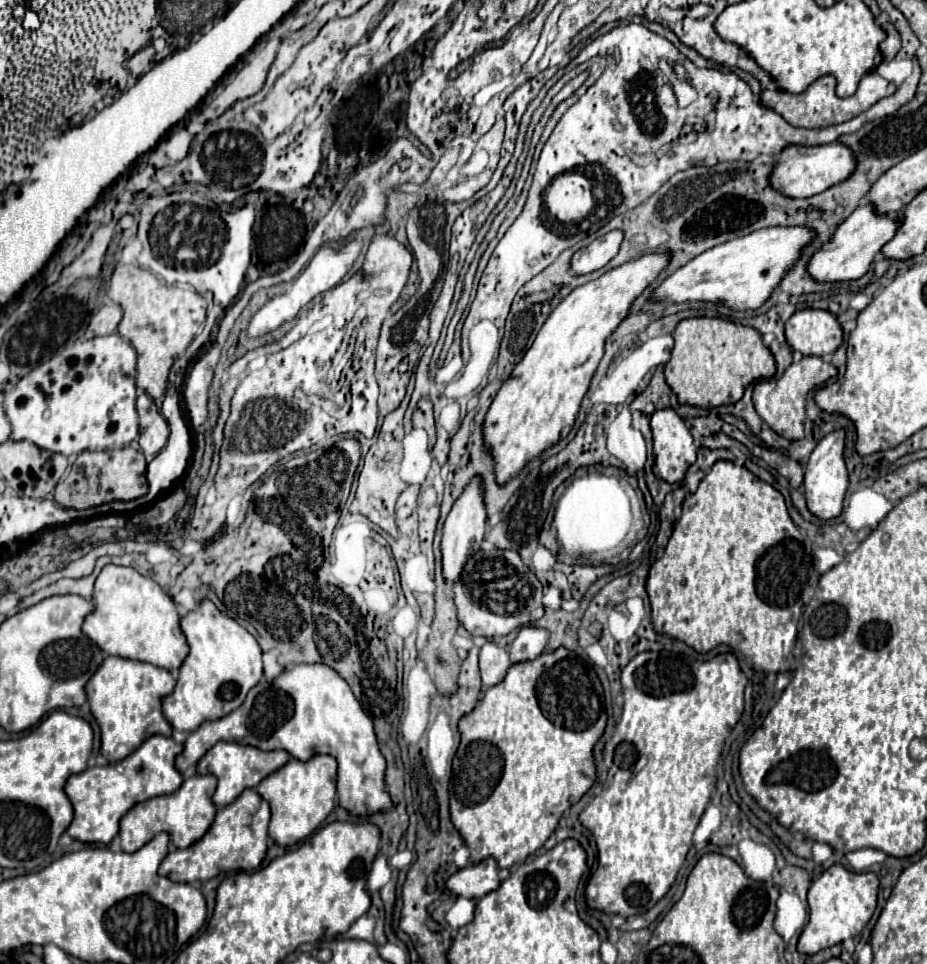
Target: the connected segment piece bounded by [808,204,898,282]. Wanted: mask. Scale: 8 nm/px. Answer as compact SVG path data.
M870 204L856 208L836 230L832 240L824 244L810 260L808 272L818 282L836 282L836 280L856 280L870 270L874 256L882 250L890 238L898 232L898 216L882 218L882 214L874 214Z

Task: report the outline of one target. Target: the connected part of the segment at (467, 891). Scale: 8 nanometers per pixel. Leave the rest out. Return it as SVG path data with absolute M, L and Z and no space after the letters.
M486 858L480 864L466 866L446 880L446 888L450 892L474 900L486 896L498 886L500 886L500 878L498 878L498 864L494 858Z

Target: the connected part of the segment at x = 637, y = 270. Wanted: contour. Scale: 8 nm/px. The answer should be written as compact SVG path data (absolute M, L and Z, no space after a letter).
M670 250L634 258L600 278L574 288L548 316L534 344L510 378L498 390L486 420L484 440L496 460L496 480L506 484L522 466L572 430L582 398L604 356L604 344L622 320L630 316L634 300L670 264Z

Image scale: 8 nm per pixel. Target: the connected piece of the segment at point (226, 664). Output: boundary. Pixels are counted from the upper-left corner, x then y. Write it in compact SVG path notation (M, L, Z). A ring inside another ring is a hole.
M204 600L196 612L180 620L188 640L190 654L180 666L180 678L170 696L164 698L164 716L172 728L194 732L202 722L218 720L236 710L246 694L262 680L262 650L256 638L236 620L224 616L210 600Z

